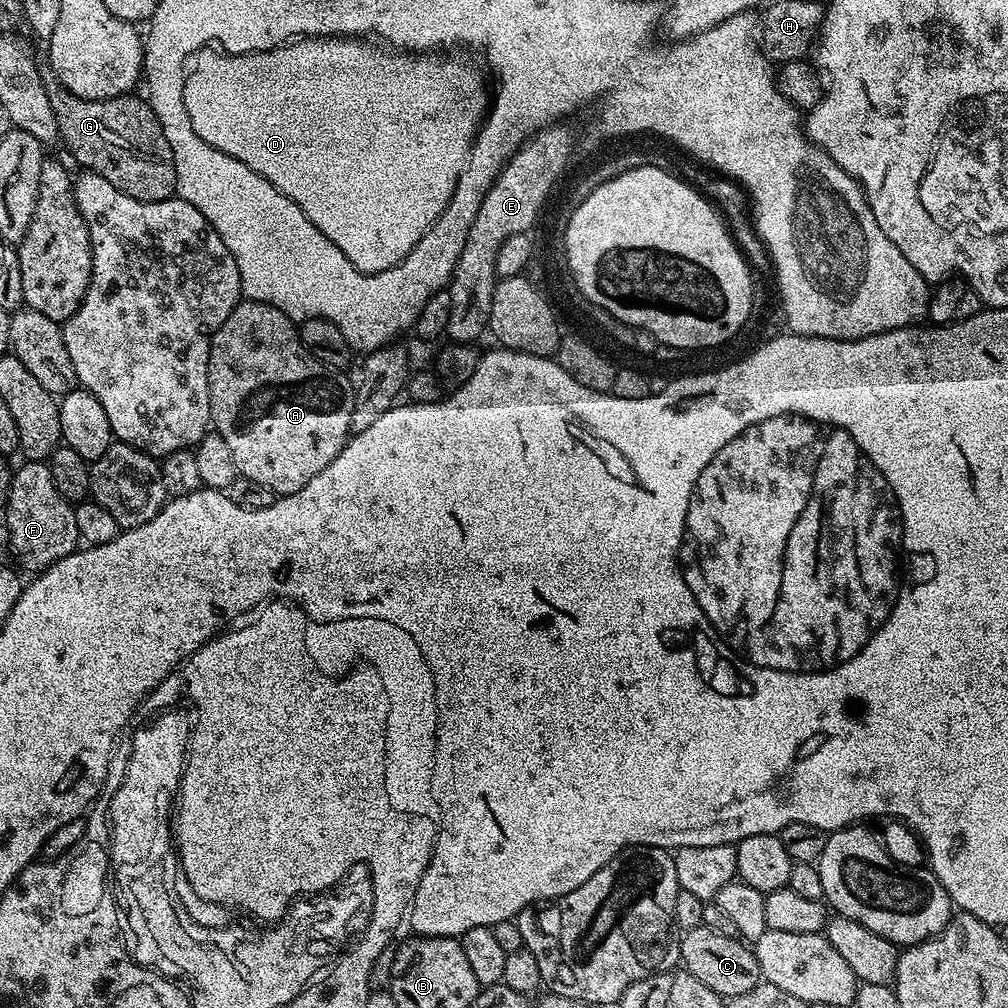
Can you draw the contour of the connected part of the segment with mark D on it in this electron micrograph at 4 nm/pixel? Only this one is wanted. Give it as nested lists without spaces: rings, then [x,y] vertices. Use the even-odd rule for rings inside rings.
[[[314,36],[296,38],[278,48],[253,52],[247,56],[229,54],[223,50],[201,50],[195,53],[196,65],[193,68],[191,65],[184,78],[186,114],[190,114],[190,126],[194,126],[194,134],[198,134],[200,143],[222,150],[225,157],[238,161],[241,166],[266,178],[266,182],[286,194],[286,198],[290,198],[290,202],[294,202],[302,214],[306,214],[306,218],[310,218],[310,222],[314,222],[314,226],[318,226],[318,230],[326,234],[326,238],[334,242],[338,250],[342,250],[345,261],[355,271],[366,273],[390,270],[396,264],[401,264],[406,254],[410,254],[413,246],[426,234],[429,226],[443,214],[454,194],[472,142],[490,108],[490,92],[484,89],[485,73],[480,73],[474,65],[455,60],[452,54],[445,55],[448,56],[445,60],[439,60],[436,54],[405,54],[400,50],[375,52],[368,44],[371,43],[360,38]]]

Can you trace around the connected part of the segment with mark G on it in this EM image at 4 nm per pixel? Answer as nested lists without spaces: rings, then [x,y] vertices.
[[[45,71],[42,77],[54,118],[57,119],[59,139],[68,147],[69,154],[81,164],[81,169],[106,178],[110,186],[122,190],[122,194],[130,194],[130,198],[138,198],[138,202],[162,202],[176,196],[176,163],[170,142],[166,142],[166,134],[162,134],[162,126],[158,126],[158,118],[154,118],[154,110],[147,99],[140,97],[139,100],[136,94],[129,94],[109,100],[87,100],[66,90],[55,72]]]

